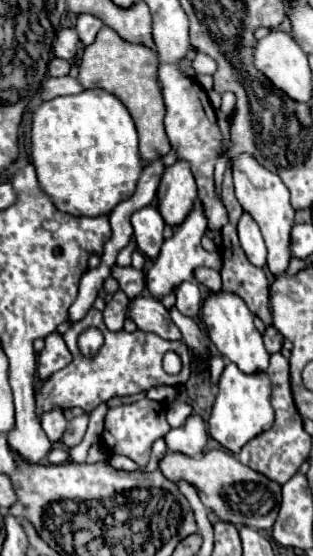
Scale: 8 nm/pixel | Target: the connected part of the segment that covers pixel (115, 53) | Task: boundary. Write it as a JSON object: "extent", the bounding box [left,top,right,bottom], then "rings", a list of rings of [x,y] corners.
{"extent":[79,27,171,161],"rings":[[[103,27],[101,33],[97,33],[97,41],[85,47],[81,67],[79,67],[79,83],[85,89],[101,87],[123,101],[123,105],[129,109],[135,121],[139,133],[139,151],[145,161],[153,161],[157,157],[167,155],[171,145],[163,129],[165,105],[163,105],[161,89],[157,85],[157,53],[153,49],[145,45],[129,43],[121,39],[113,29]]]}

